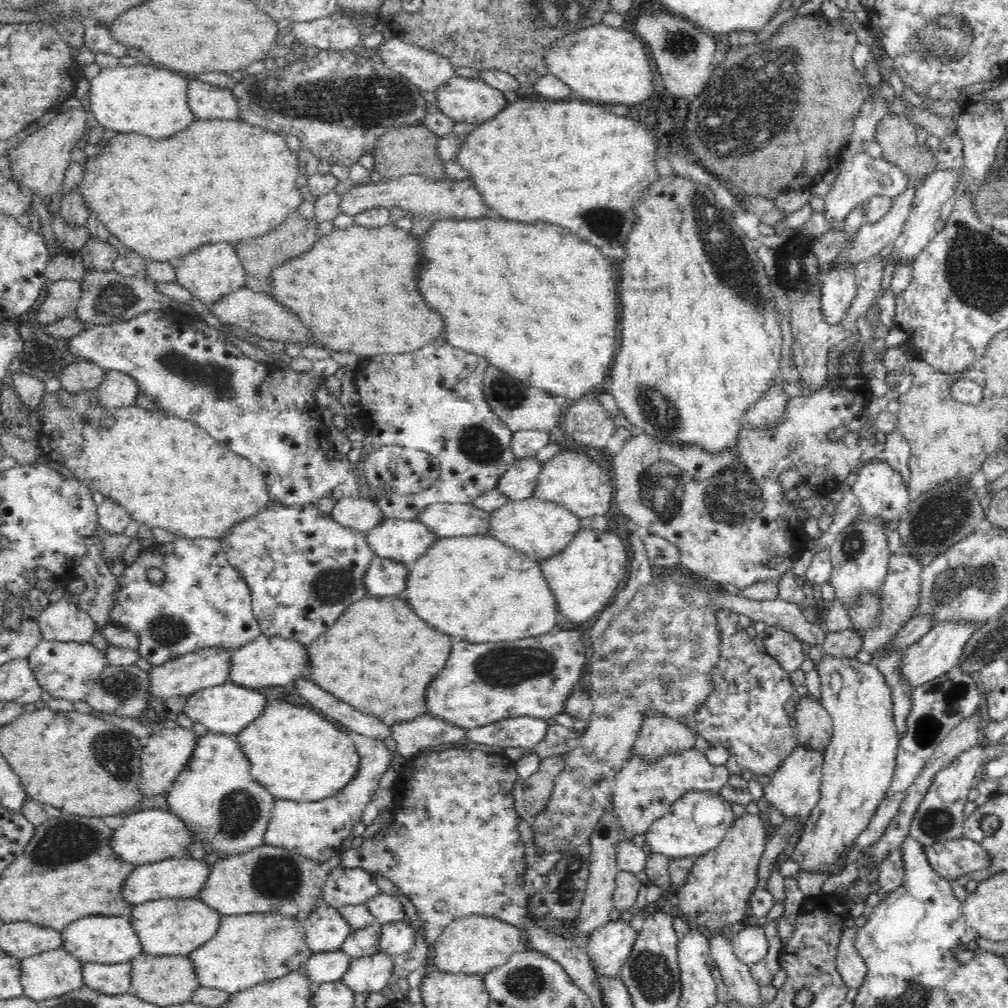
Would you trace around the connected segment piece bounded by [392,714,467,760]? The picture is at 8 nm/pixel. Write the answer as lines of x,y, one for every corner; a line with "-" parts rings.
426,714
422,718
394,723
392,738
396,742
396,751
402,758
409,760
424,749
446,742
458,742
466,736
466,729
442,718

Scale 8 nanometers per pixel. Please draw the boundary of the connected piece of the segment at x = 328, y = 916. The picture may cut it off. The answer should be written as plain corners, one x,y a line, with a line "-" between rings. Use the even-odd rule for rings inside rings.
336,907
318,908
302,924
307,945
313,953
334,952
353,931

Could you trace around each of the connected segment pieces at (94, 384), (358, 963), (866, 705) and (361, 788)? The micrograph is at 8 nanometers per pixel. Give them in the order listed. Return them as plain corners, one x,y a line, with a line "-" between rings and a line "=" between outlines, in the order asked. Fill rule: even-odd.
84,358
66,366
59,376
62,388
70,393
97,389
106,380
106,368
=
376,953
353,957
348,972
342,981
354,994
375,993
382,991
394,972
394,960
388,953
=
824,653
815,669
820,676
819,702
830,713
834,732
823,756
820,800
806,820
790,858
798,862
799,869
822,869
834,874
834,864
868,826
892,784
899,738
893,690
876,664
862,663
856,658
834,658
-
834,672
842,678
838,692
832,688
=
346,730
346,734
356,742
361,758
361,766
354,780
341,790
339,796
324,798
321,801
298,802
277,799
264,835
266,845
294,850
295,853
323,863
344,852
342,842
346,842
352,836
354,823
360,820
366,805
379,788
378,784
384,772
391,767
390,764
394,760
394,751
388,750
382,739
356,734
352,730

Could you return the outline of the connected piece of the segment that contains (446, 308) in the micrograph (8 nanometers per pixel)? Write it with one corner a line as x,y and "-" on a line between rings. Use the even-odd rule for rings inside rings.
480,218
480,220
452,220
436,222
424,240
422,246
426,250
426,262
420,270
420,284
426,300
438,308
444,318
446,318
446,338
452,346
458,346
466,352
474,352
481,357
490,360
489,364
501,368
510,377
526,382
530,386
539,388
545,392
552,392
552,396
568,396
573,401
580,398
594,397
600,392
600,388
606,384
614,356
616,356
616,344
618,344
618,332
620,332
620,308
618,308
618,272
612,268
610,260
602,254
597,246
592,246
590,241
584,242
580,236
570,234
565,228
556,226
544,226
540,224
520,224
520,222
500,222
490,220
490,218

